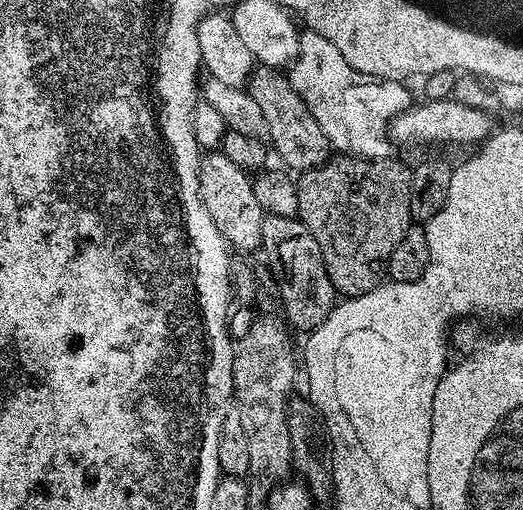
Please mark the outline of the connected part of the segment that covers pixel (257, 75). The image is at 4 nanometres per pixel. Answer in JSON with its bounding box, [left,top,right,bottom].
[245,66,332,172]

